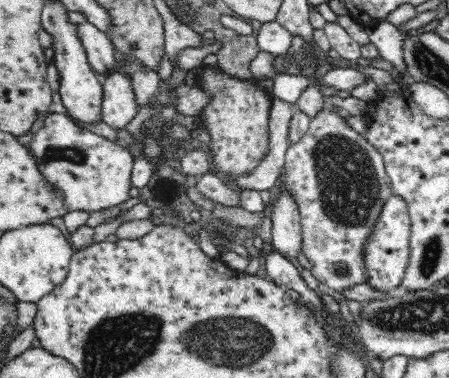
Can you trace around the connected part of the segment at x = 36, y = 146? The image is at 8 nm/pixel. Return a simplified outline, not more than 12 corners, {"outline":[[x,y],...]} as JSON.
{"outline":[[46,114],[28,147],[67,212],[131,198],[129,150]]}

